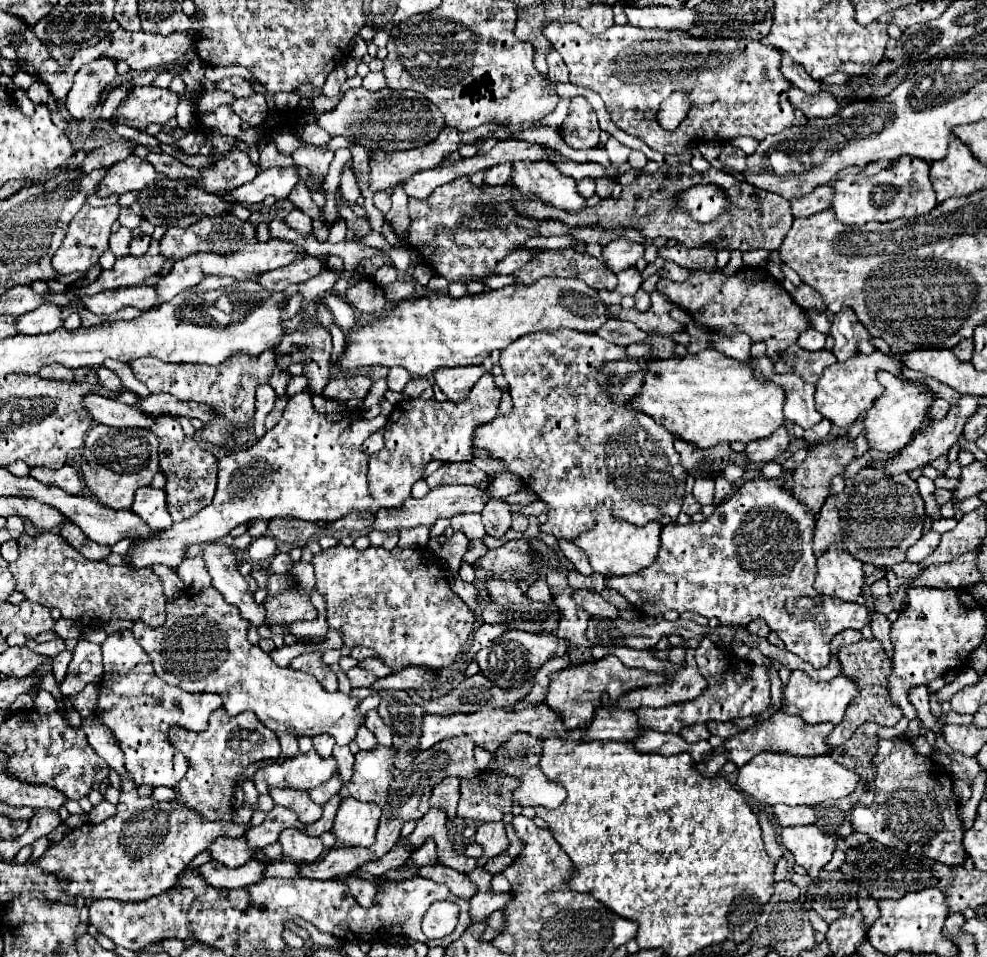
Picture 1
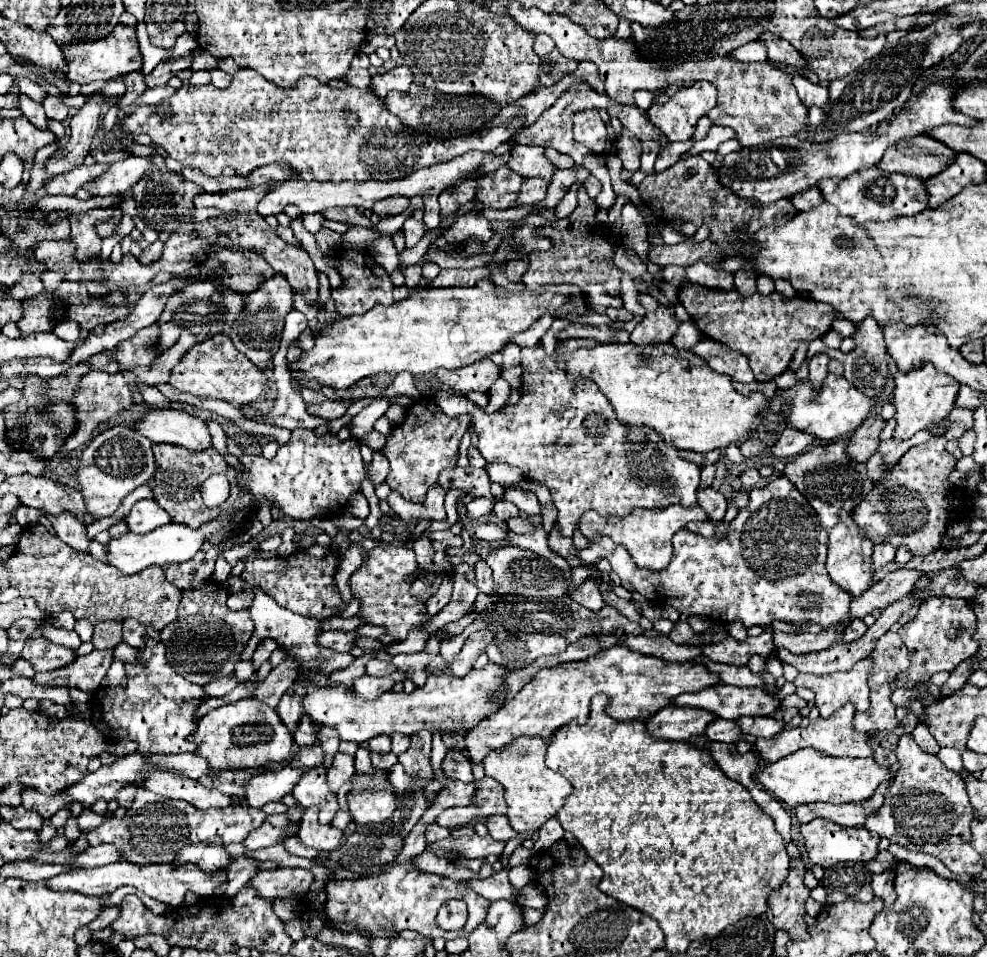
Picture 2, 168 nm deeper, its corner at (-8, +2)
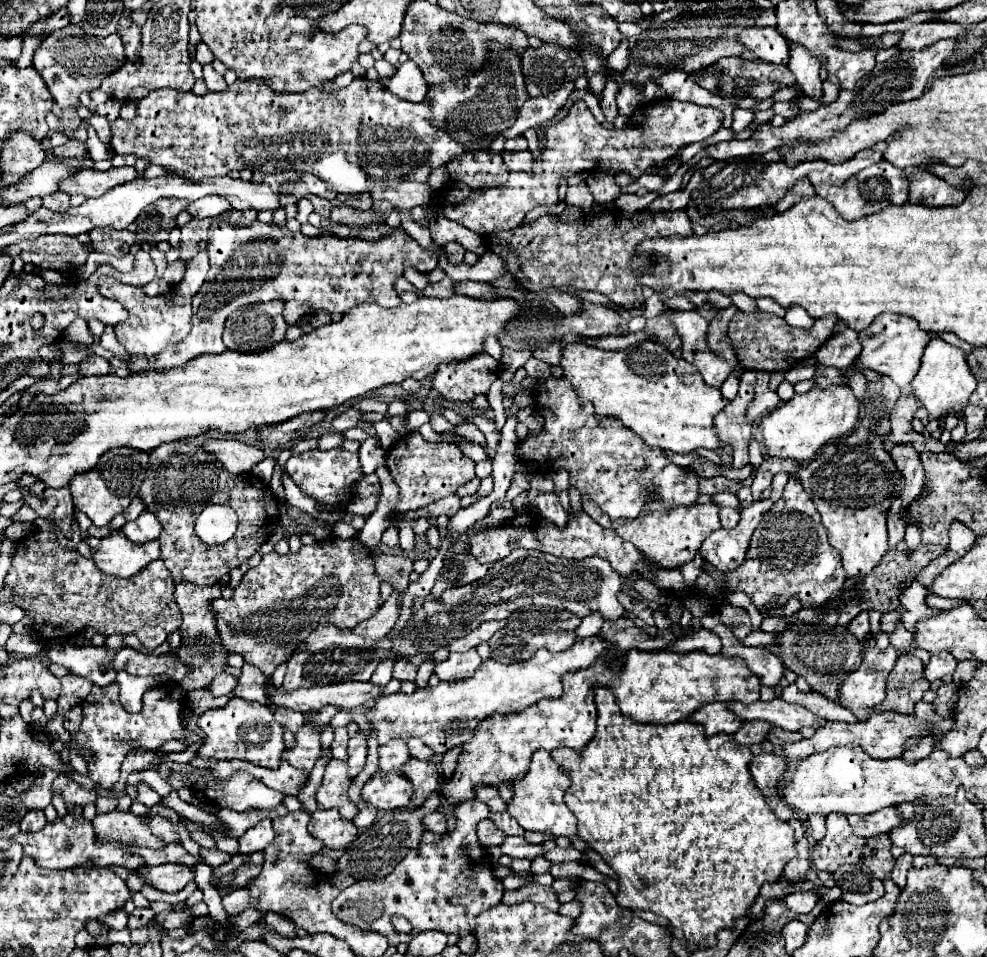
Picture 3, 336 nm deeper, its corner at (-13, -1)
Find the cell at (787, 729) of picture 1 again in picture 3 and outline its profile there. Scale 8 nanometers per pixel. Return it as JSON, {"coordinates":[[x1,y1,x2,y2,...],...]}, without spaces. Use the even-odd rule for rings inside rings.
{"coordinates":[[918,702,915,706,914,714,904,716,904,714,896,714,896,712,870,712,868,718,864,722,834,722,834,720,824,720,824,724,820,724,816,728,816,734,808,740,800,740,794,744,784,744,782,752,786,758,790,760,802,760,814,752,822,752,828,750,832,746,846,746,846,744,858,744,868,756,878,758,878,760,888,760,888,758,900,758,904,752,904,742,914,736,928,736,932,734,932,726,938,726,942,732,946,732,948,728,952,728,952,718,940,718,938,714,934,714,934,706,928,702]]}

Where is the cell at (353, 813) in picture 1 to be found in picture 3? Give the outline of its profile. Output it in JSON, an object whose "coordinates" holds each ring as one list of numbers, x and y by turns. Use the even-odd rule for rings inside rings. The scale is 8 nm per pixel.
{"coordinates":[[398,770,376,772,362,788,364,802,376,806,378,810,394,810,398,806,408,806,412,796,412,784,398,774]]}

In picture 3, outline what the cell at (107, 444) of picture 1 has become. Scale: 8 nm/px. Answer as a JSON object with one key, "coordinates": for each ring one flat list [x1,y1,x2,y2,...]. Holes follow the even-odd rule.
{"coordinates":[[128,446,112,448,104,452,104,456,100,456,98,464,92,470,76,474,70,480,70,492,72,492,74,506,80,512,84,512,96,526,106,526,116,514,128,508,132,498,136,498,140,484,148,470,148,458,150,458,148,452,140,452]]}

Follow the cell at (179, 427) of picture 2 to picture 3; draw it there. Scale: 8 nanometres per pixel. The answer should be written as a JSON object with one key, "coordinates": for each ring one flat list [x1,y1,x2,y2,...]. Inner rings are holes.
{"coordinates":[[210,438,204,446,206,452,210,452,228,472,240,474,240,472,250,472,256,462,264,458,264,452,256,446,248,446,238,440,214,440]]}

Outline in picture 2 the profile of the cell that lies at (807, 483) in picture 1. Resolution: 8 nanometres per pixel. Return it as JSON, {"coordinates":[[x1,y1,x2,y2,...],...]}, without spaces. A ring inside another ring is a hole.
{"coordinates":[[871,413,867,417,867,421,863,421,863,425,851,435,849,439,849,457,855,461,867,461,873,453,877,453,879,449,879,435,885,427,885,419,877,413]]}

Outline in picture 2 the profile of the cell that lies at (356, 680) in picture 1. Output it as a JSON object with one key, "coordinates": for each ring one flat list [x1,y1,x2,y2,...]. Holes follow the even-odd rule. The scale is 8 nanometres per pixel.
{"coordinates":[[371,659,367,663,367,675,389,675,397,671,397,667,393,663,387,663,387,661,379,661,379,659]]}

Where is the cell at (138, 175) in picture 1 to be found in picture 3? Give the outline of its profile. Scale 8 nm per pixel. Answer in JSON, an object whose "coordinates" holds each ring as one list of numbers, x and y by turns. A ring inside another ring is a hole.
{"coordinates":[[134,166,110,168,106,172,84,168,80,174,64,180,64,184,60,184,60,190,68,194,84,194,86,198,94,198,104,194,108,188,114,188,116,184,126,184,128,180,134,180,134,178,138,178,138,172]]}

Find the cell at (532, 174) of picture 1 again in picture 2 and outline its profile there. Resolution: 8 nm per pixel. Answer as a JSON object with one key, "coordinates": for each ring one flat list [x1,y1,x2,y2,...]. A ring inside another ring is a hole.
{"coordinates":[[515,145,511,147,509,153,511,153,511,161,507,161,507,165,521,177,541,177,545,181,551,181,555,167,543,155,543,147]]}

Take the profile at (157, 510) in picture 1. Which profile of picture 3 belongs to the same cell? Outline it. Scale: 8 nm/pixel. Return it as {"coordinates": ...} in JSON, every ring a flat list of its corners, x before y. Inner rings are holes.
{"coordinates":[[144,510,136,520,126,522,122,526,122,532,126,534,128,540,138,542,138,544,144,544,148,540,156,540,162,534,162,524,154,516,154,512]]}

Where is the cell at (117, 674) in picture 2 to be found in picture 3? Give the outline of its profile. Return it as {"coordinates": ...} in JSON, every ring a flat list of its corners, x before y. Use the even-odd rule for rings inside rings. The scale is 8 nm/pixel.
{"coordinates":[[124,670,118,672,116,676,116,682,120,686,120,702,122,706,128,710,128,712,138,712,140,706,142,706,142,694,148,690,148,688,154,688,158,684,158,678,138,678,138,676,132,676]]}

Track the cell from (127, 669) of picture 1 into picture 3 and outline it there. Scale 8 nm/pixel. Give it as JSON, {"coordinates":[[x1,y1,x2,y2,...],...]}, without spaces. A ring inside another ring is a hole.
{"coordinates":[[166,682,166,684,160,684,158,688,146,690,144,706,136,714,130,714,124,710,124,706,118,700,116,684,108,684,104,688,92,686,92,692,82,702,82,708,84,708,82,726,74,734,68,746,74,750,90,748,96,756,94,762,88,762,90,778,104,788,112,788,120,778,120,767,124,756,134,748,156,750,156,746,162,746,168,740,186,742,188,746,194,746,198,742,202,744,202,738,190,732,182,724,184,706,186,706,186,690,180,688,176,682]]}

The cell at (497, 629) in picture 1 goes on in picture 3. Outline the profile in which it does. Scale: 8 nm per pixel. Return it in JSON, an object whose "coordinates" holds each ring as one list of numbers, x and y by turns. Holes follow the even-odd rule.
{"coordinates":[[471,648,470,651,450,652,450,656,444,662,436,664,436,676,446,682,458,682,474,676,476,668,482,663,482,660,476,651,477,648]]}

